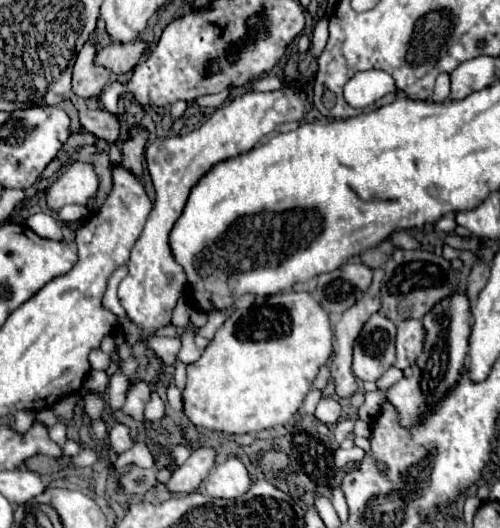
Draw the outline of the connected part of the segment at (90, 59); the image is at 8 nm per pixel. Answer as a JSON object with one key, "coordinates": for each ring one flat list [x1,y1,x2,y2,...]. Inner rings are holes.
{"coordinates":[[87,41,79,51,73,67,73,91,83,99,95,99,111,77,111,71,95,65,95,57,97,45,93,41]]}

